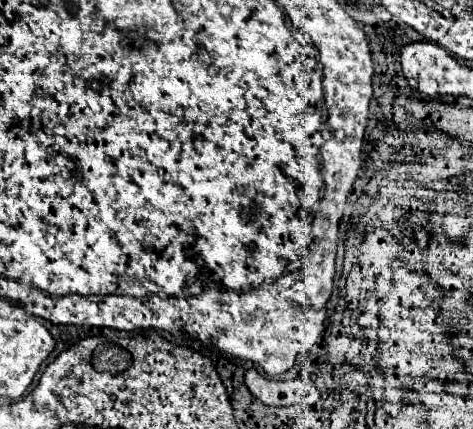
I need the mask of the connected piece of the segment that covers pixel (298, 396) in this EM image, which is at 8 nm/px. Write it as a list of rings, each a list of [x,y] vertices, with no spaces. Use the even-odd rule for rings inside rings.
[[[255,369],[245,373],[245,385],[261,403],[285,407],[285,405],[303,405],[311,407],[319,399],[319,391],[313,381],[293,379],[293,381],[275,381],[261,375]]]

